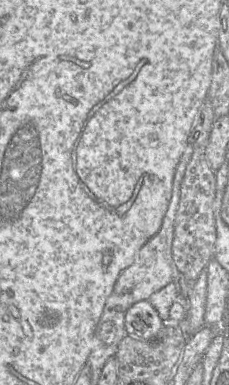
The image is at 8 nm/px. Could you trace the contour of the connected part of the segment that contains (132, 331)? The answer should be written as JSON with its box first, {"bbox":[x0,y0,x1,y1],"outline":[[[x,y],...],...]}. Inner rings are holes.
{"bbox":[125,300,163,340],"outline":[[[148,300],[135,303],[125,314],[126,335],[139,340],[155,338],[163,327],[163,320]]]}

